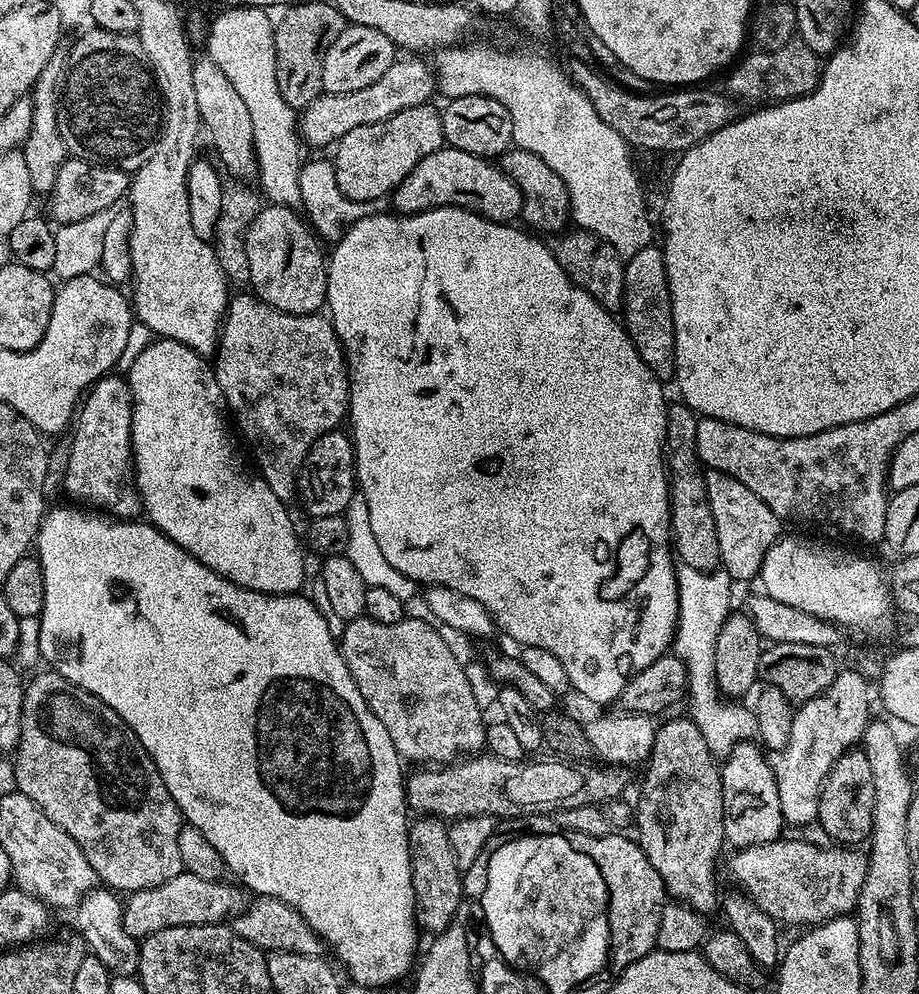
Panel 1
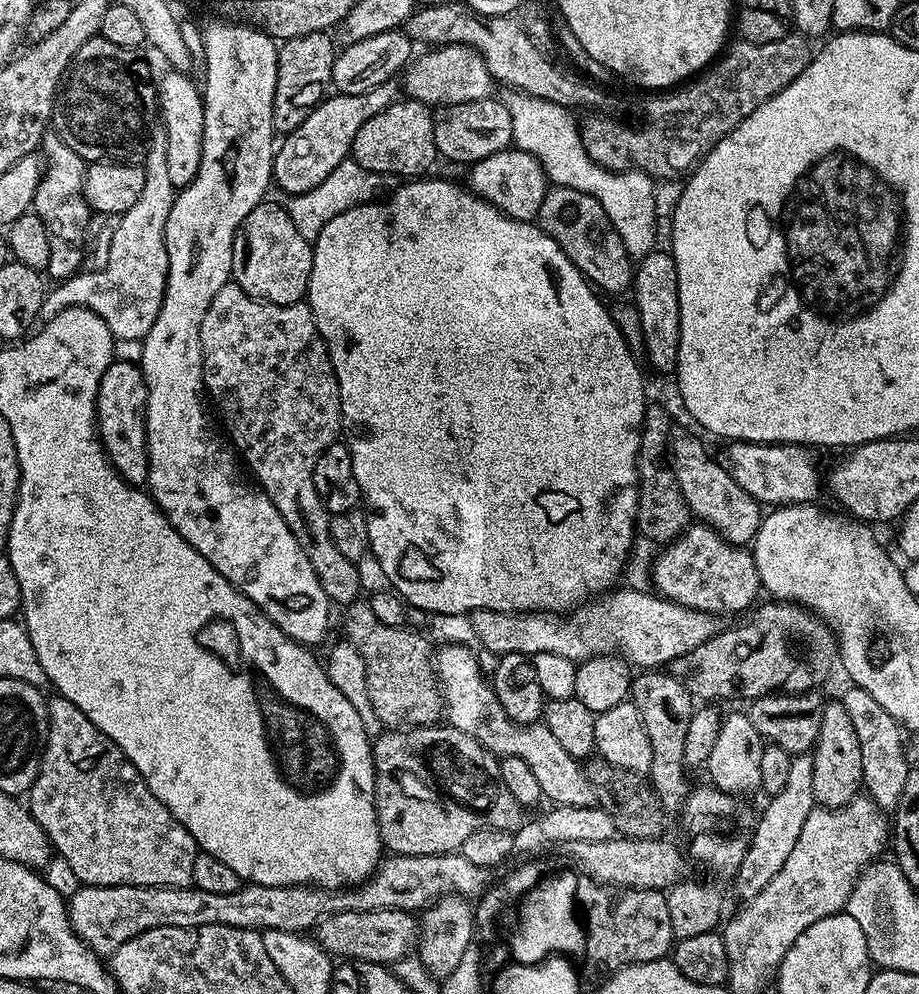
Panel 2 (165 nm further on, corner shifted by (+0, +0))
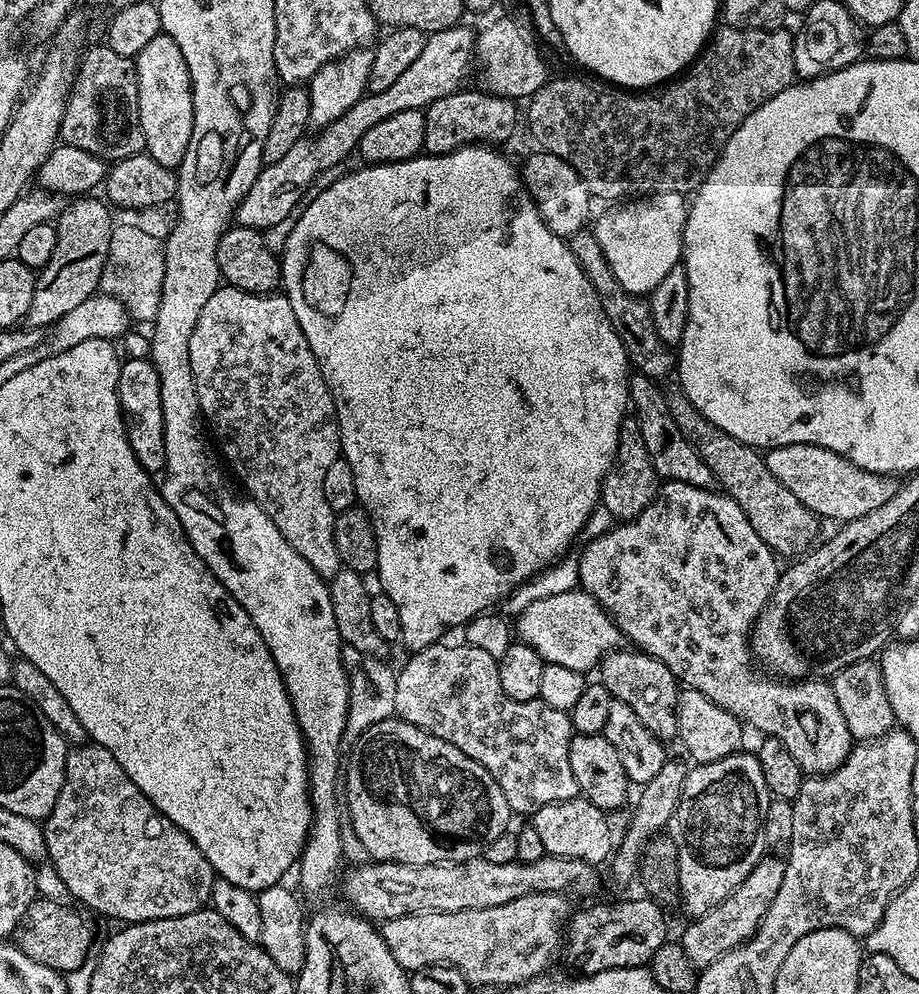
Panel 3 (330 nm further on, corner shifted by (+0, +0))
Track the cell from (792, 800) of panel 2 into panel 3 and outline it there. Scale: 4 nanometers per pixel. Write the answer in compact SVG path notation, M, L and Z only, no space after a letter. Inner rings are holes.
M765 854L746 874L746 882L732 891L725 900L710 914L697 916L684 928L684 933L678 936L678 943L686 950L686 958L698 970L710 966L710 962L718 962L722 954L734 950L739 944L744 944L758 930L762 918L766 918L766 910L770 910L770 902L778 895L782 887L782 878L786 878L785 861L776 854Z

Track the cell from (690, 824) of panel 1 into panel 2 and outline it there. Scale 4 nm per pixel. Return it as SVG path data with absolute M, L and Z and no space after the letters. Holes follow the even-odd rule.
M644 670L639 675L637 680L635 677L631 681L630 700L636 705L638 714L642 714L642 726L646 726L646 734L650 734L650 783L665 809L680 810L683 809L684 800L690 791L687 776L689 773L686 771L682 748L686 742L686 726L690 726L690 718L694 711L694 697L683 680L667 671Z

